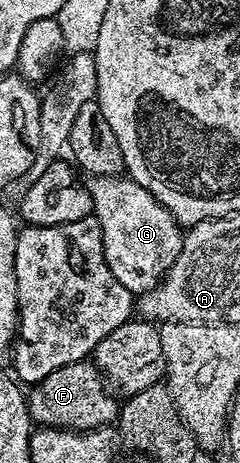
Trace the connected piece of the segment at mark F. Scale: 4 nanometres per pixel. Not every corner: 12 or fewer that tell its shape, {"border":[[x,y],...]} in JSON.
{"border":[[88,359],[27,390],[45,429],[99,429],[121,402]]}

